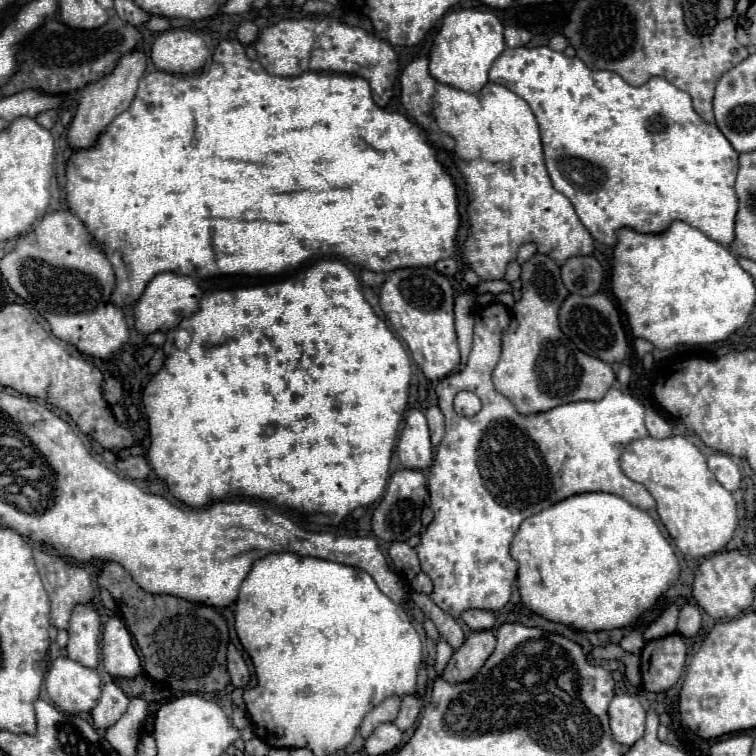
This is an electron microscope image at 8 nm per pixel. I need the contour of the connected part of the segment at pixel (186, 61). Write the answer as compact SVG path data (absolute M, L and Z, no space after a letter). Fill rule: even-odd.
M166 30L152 44L152 62L164 72L192 74L206 64L206 58L202 36L190 30Z

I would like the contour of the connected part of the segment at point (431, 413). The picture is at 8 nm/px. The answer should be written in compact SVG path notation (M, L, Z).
M430 406L426 412L426 420L428 420L428 428L430 428L432 446L438 446L442 442L442 436L444 436L444 416L442 416L440 408Z

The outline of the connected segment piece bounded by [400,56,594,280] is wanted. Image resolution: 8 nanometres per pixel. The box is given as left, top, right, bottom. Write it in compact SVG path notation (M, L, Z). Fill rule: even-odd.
M418 56L404 68L400 76L400 86L402 86L400 100L406 112L428 132L428 138L438 148L444 148L454 154L454 158L458 160L458 168L466 178L468 184L466 190L470 194L470 206L468 206L470 234L464 242L462 260L480 276L480 280L498 280L504 278L506 264L516 258L518 248L524 242L536 242L538 252L552 254L552 258L558 260L558 264L564 264L572 256L592 254L594 240L590 232L578 220L570 200L558 194L550 182L544 164L538 124L530 106L512 90L494 82L488 82L478 94L468 94L454 86L442 84L432 78L428 70L428 62L430 62L428 56ZM498 162L506 164L508 170L498 168L496 166Z

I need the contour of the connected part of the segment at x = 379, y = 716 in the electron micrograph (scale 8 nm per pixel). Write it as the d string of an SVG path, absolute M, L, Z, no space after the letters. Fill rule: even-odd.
M388 696L384 698L362 722L360 726L360 736L362 738L368 738L370 732L378 726L378 724L384 724L384 722L392 722L396 716L398 716L398 708L400 708L400 696Z

